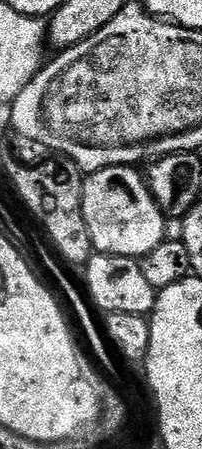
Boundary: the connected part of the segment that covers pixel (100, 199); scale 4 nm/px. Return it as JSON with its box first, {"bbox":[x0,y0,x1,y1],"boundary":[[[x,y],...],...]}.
{"bbox":[83,166,168,260],"boundary":[[[110,166],[104,170],[92,170],[83,179],[83,215],[89,228],[91,245],[98,253],[138,260],[153,252],[153,248],[157,248],[157,244],[161,244],[168,237],[168,219],[153,200],[144,175],[137,171],[135,166]]]}

